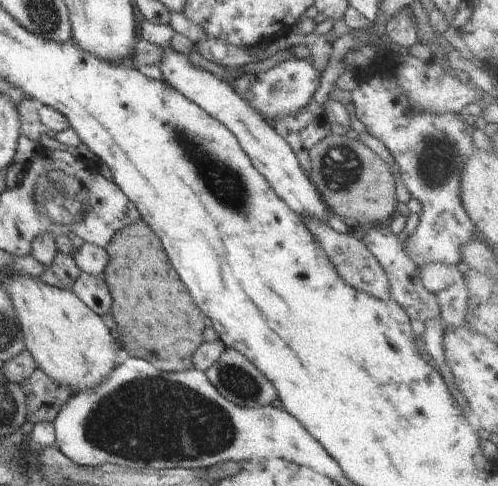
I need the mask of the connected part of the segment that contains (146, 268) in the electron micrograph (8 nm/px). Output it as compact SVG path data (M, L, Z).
M140 218L116 232L104 248L109 260L102 276L112 296L111 314L120 332L120 345L124 356L142 358L162 372L182 372L192 369L192 354L198 350L198 346L204 340L202 337L205 328L204 316L203 313L200 314L198 306L192 302L190 294L186 292L176 272L172 270L172 264L168 260L168 254L164 252L160 238Z

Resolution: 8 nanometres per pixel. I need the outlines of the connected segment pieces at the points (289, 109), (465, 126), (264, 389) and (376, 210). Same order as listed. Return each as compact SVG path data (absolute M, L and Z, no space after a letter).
M292 58L286 61L280 61L275 67L266 70L266 72L242 74L234 78L230 83L232 90L244 98L262 118L280 118L280 116L290 116L298 114L310 104L315 92L320 86L322 76L316 66L312 66L310 60Z
M384 74L384 78L360 78L351 93L356 118L364 124L368 134L388 148L398 164L403 185L412 198L422 204L419 224L404 242L408 256L417 267L434 262L456 267L462 261L464 244L468 244L476 232L460 200L460 174L475 147L472 144L475 127L471 119L464 113L428 114L412 110L392 74Z
M225 348L218 358L218 362L205 370L208 380L212 386L226 398L236 404L236 406L266 406L271 405L274 400L279 398L274 385L258 370L246 356L234 349Z
M333 132L318 141L309 155L310 160L305 166L307 177L318 190L320 198L323 198L329 208L342 220L362 227L389 223L399 201L396 199L395 175L390 172L388 164L379 155L361 141L352 139L346 134L336 135Z

